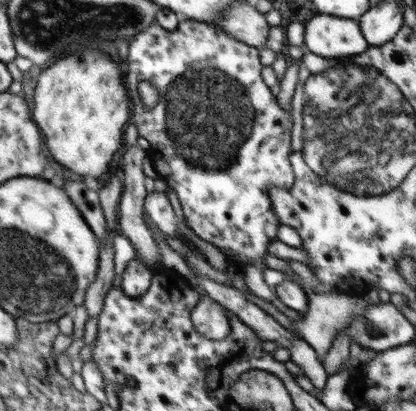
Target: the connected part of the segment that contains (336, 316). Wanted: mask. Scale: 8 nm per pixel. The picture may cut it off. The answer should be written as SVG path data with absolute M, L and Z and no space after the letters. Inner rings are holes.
M297 274L297 278L294 283L299 284L303 291L308 296L308 310L304 312L304 317L297 321L292 321L295 330L297 330L298 336L308 342L315 350L317 358L323 364L325 354L331 348L334 337L337 332L340 332L342 328L345 328L353 317L363 316L365 314L368 303L363 299L357 297L350 297L349 295L339 294L316 294L301 277Z

